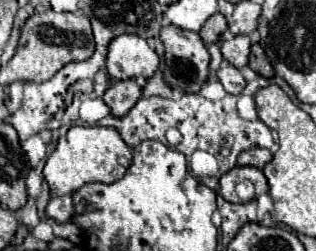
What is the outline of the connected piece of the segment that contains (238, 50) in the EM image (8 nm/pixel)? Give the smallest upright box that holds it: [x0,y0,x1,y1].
[222,36,250,68]

